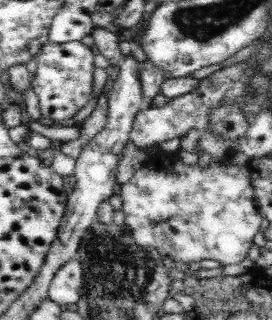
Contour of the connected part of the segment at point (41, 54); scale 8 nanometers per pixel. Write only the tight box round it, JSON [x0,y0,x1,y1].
[30,41,94,124]

